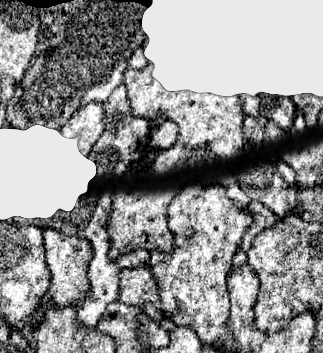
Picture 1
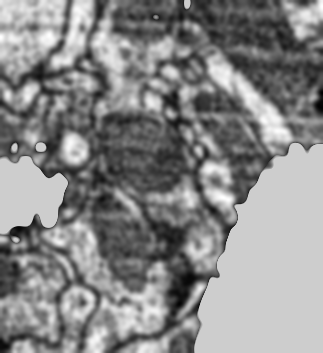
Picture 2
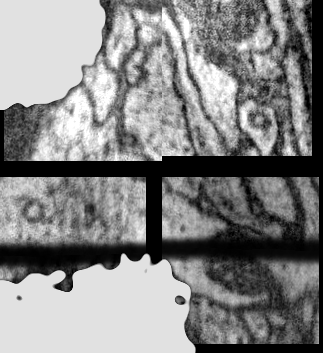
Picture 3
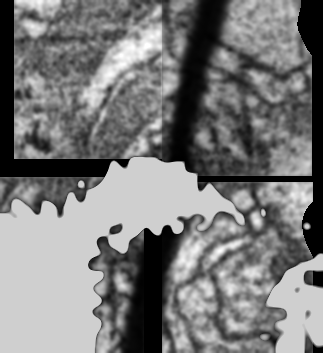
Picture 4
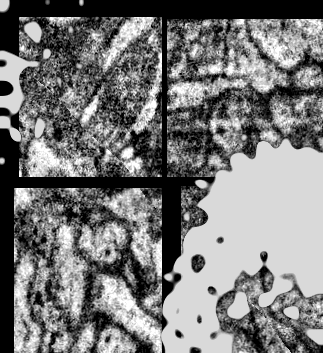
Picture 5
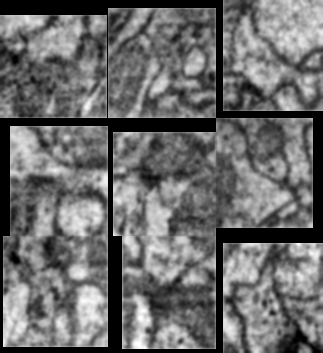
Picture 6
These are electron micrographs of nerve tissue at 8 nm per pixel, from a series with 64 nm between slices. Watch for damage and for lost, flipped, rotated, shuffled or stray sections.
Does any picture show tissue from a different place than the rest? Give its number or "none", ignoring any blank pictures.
3

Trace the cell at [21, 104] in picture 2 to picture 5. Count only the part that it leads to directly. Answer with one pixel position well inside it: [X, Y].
[311, 77]

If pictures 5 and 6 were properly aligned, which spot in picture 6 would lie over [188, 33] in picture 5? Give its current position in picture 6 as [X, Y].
[186, 44]

